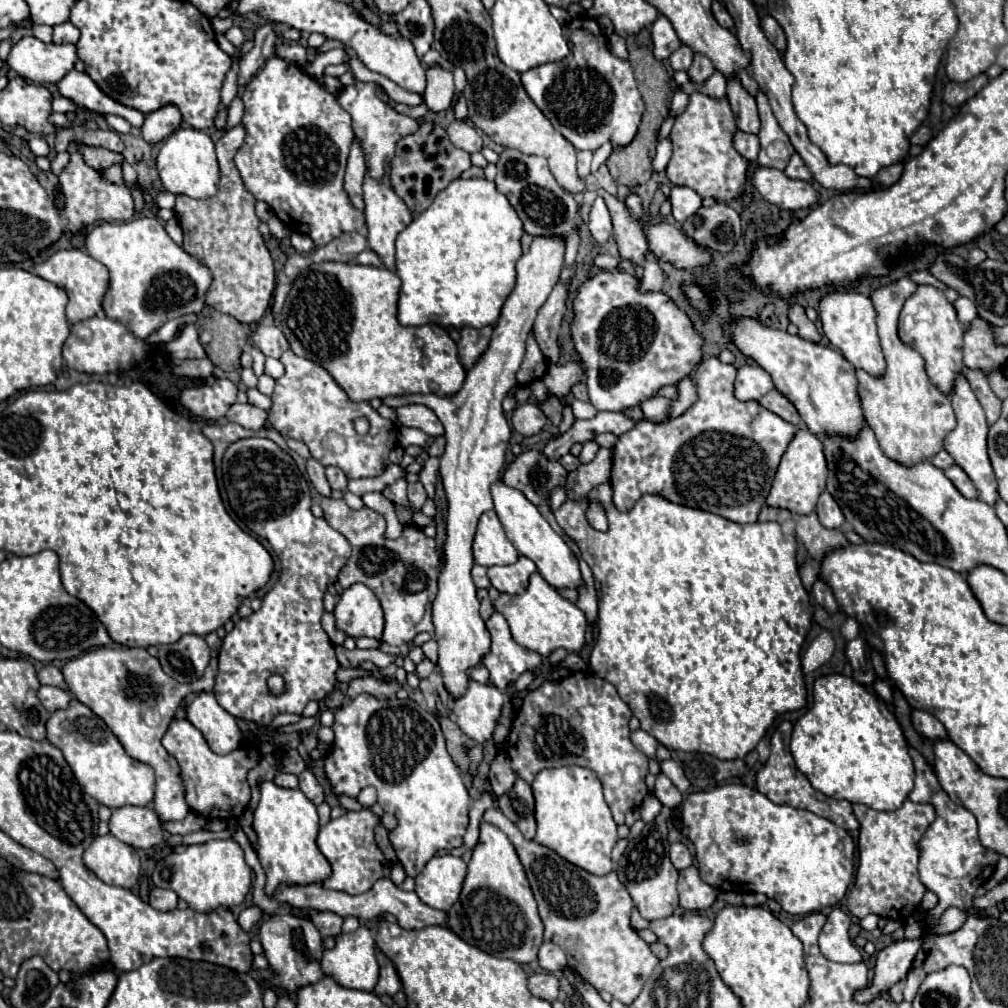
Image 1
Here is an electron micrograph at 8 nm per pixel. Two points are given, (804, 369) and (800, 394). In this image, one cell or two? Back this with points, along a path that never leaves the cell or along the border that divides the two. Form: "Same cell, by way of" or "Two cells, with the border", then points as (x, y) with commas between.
Same cell, by way of (797, 391)

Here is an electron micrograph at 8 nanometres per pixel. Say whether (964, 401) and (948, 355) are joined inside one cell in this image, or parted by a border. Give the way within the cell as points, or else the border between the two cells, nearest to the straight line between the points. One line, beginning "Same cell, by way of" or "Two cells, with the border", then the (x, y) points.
Two cells, with the border (951, 397), (954, 393), (954, 386), (956, 385), (956, 380), (961, 375), (963, 375)

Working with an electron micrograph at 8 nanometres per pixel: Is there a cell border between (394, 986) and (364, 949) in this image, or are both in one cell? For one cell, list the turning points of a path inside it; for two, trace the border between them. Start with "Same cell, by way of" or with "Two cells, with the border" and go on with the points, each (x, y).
Two cells, with the border (373, 991), (379, 980), (379, 964), (377, 961), (375, 949)

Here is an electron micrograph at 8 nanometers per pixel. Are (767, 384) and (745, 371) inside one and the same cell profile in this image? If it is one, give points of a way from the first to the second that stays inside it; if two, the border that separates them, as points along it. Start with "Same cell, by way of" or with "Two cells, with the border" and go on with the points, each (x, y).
Same cell, by way of (756, 376)

